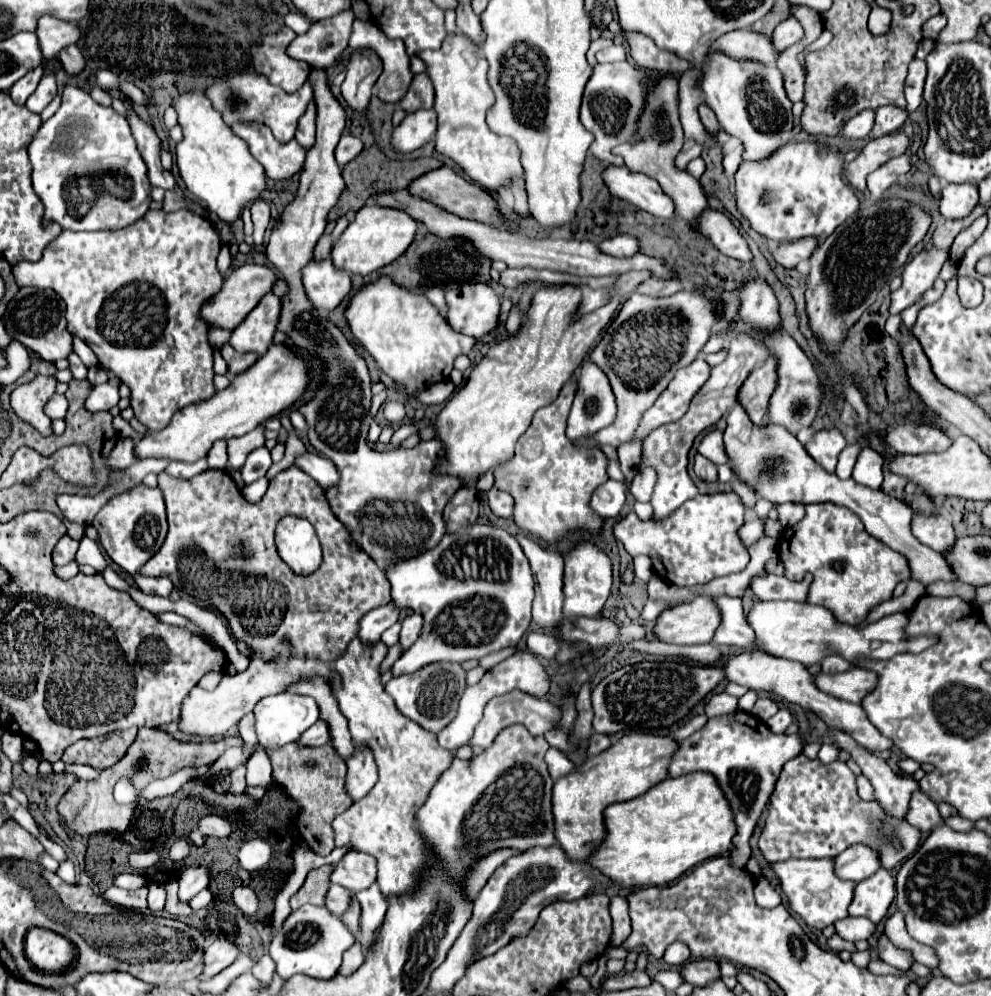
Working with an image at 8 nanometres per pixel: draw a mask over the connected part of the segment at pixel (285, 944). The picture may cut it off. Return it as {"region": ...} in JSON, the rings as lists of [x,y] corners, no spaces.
{"region":[[[304,904],[302,908],[298,908],[288,916],[280,932],[274,932],[274,938],[270,944],[270,958],[276,962],[276,972],[284,980],[288,980],[294,974],[306,974],[312,978],[326,980],[338,972],[344,952],[354,942],[356,942],[354,934],[328,908]]]}

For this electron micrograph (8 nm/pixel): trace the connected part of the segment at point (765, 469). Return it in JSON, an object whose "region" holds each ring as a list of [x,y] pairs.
{"region":[[[734,404],[730,412],[726,414],[726,430],[724,430],[724,444],[726,454],[730,456],[730,464],[738,476],[754,486],[758,494],[762,494],[770,502],[802,502],[802,504],[820,504],[820,502],[832,502],[838,506],[844,506],[858,514],[858,518],[864,522],[864,528],[870,536],[880,540],[882,544],[890,546],[892,550],[904,554],[910,562],[912,578],[918,580],[924,586],[930,586],[934,582],[956,582],[958,576],[946,560],[936,554],[934,550],[926,548],[922,542],[918,542],[910,532],[910,518],[912,510],[908,504],[886,496],[882,490],[872,490],[868,486],[856,484],[852,478],[840,480],[834,472],[826,472],[824,468],[818,468],[814,460],[810,460],[810,454],[802,448],[802,444],[786,430],[768,430],[768,428],[756,428],[750,418],[746,416],[746,410],[742,404]]]}

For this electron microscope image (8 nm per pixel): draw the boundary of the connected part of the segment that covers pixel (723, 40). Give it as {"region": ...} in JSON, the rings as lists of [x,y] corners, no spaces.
{"region":[[[734,30],[720,36],[710,50],[722,50],[734,58],[750,58],[760,60],[764,64],[776,64],[780,52],[774,52],[774,44],[770,44],[770,36],[746,30]]]}

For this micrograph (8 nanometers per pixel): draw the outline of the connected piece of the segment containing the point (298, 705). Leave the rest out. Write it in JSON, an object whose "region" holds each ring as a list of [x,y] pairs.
{"region":[[[294,692],[266,696],[264,700],[258,702],[258,706],[254,708],[254,714],[256,714],[258,742],[268,750],[278,750],[288,742],[296,742],[298,736],[302,736],[302,732],[306,732],[312,724],[320,720],[320,708],[316,700],[312,696],[302,696]]]}

